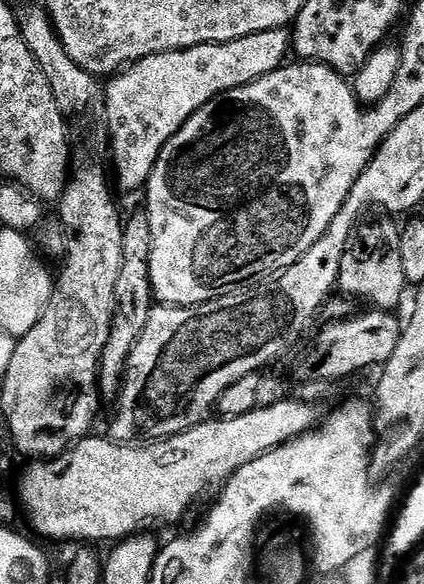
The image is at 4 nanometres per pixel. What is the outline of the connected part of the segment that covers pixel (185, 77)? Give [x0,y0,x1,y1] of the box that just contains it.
[105,28,292,192]

